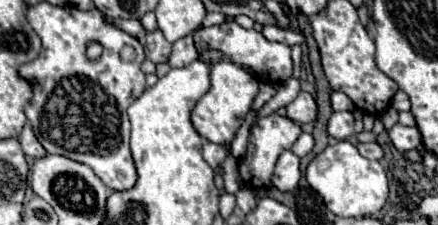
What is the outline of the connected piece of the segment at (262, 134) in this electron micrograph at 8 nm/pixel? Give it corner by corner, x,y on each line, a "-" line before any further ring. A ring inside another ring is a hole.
272,113
272,115
266,115
266,117
260,117
254,121
254,125
250,127
250,135
254,139
254,149
248,149
248,153
240,159
238,163
238,173
240,177
246,181
248,187
268,187
270,185
270,177
274,173
274,165
276,165
276,159
282,151
290,149
294,145
294,141
298,139
300,135
300,127
290,121
288,117
282,117
278,113

